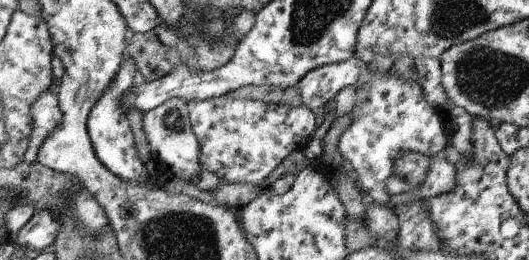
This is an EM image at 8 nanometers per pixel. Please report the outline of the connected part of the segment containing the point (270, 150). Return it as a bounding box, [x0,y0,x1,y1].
[187,95,315,184]

